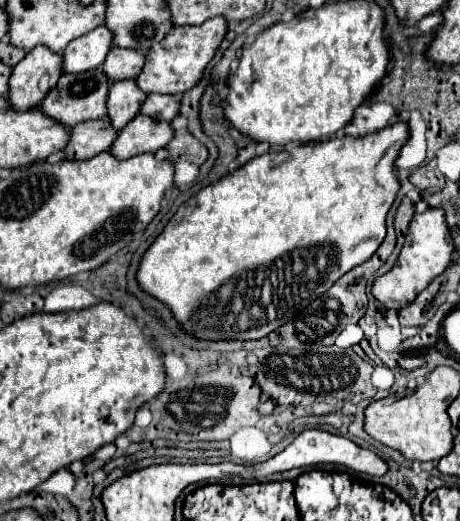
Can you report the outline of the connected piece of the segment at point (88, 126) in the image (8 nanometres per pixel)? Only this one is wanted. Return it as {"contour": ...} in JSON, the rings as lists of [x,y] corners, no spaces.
{"contour":[[[107,117],[77,123],[71,127],[69,143],[63,149],[65,159],[73,159],[73,161],[91,159],[101,151],[107,151],[115,141],[115,137],[117,131],[109,125]]]}

